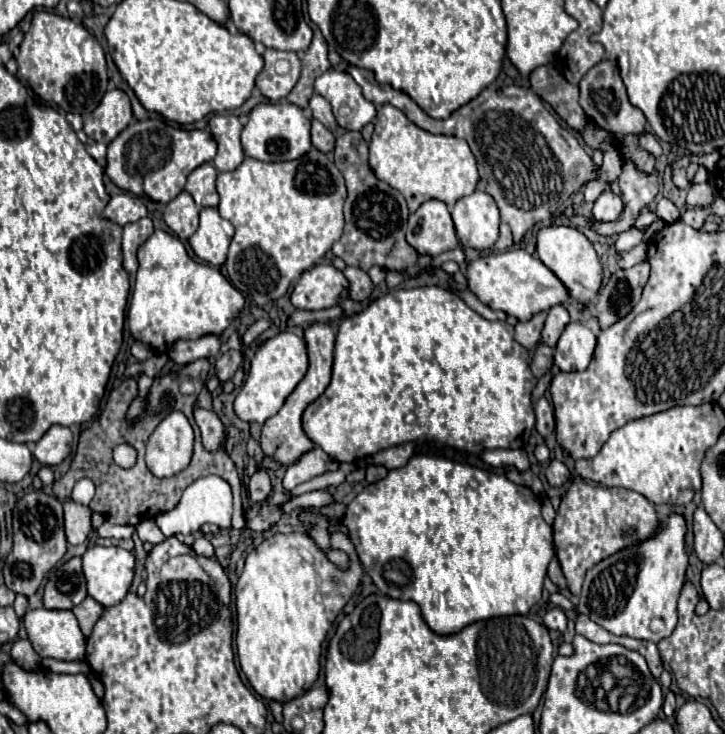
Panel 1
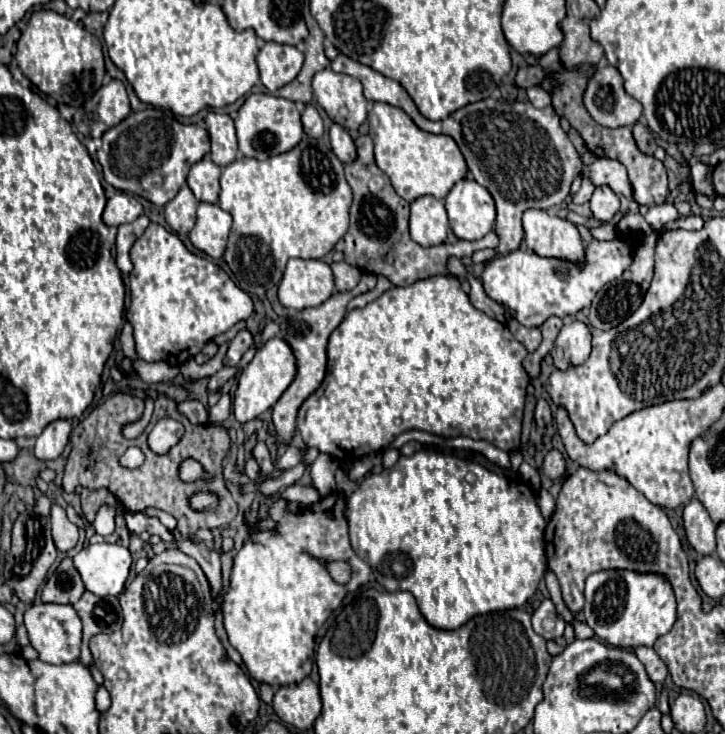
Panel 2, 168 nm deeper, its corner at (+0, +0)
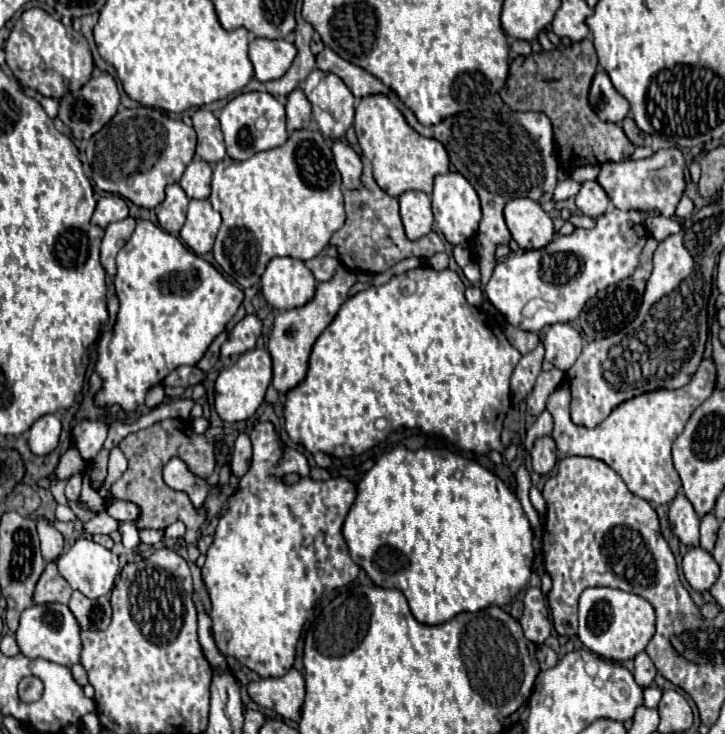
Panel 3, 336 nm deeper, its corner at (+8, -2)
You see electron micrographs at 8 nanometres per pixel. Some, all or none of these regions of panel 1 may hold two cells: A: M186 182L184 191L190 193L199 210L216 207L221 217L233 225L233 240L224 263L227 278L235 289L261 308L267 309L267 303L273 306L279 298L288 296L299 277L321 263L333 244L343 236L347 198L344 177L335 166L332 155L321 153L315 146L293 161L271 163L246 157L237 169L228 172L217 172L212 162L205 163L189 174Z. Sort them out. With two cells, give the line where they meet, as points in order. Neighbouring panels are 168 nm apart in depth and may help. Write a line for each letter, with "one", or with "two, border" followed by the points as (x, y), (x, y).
A: two, border (218, 172), (215, 179), (215, 188), (219, 198), (216, 208)

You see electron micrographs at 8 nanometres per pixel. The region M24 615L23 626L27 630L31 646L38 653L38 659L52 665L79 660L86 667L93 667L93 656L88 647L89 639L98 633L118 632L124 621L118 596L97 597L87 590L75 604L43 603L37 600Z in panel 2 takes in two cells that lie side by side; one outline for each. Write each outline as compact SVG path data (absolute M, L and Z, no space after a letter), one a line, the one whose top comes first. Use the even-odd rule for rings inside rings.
M86 590L73 604L73 608L82 621L82 647L79 661L86 667L93 667L93 656L88 647L89 639L98 633L121 630L124 616L120 601L118 596L97 597Z
M43 603L31 604L24 613L24 625L29 642L38 653L38 659L52 665L74 663L80 659L82 647L82 621L73 604Z

